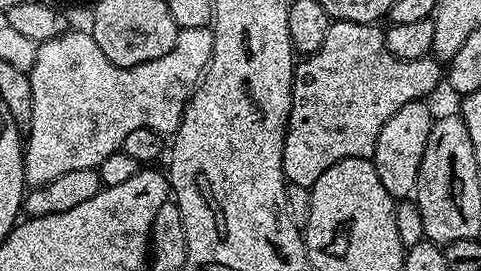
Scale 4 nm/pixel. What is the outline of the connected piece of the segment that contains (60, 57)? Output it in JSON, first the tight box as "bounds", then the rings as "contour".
{"bounds":[24,28,214,187],"contour":[[[75,28],[57,38],[39,43],[36,47],[34,68],[30,71],[30,89],[34,91],[34,116],[26,127],[24,147],[24,181],[29,187],[50,184],[66,172],[80,168],[97,169],[106,156],[117,153],[123,147],[126,136],[134,128],[150,128],[165,136],[175,135],[180,129],[184,105],[194,97],[198,83],[204,77],[204,69],[212,58],[214,40],[209,28],[186,28],[176,36],[174,48],[158,60],[146,60],[137,66],[119,66],[106,60],[102,48],[91,33]]]}

